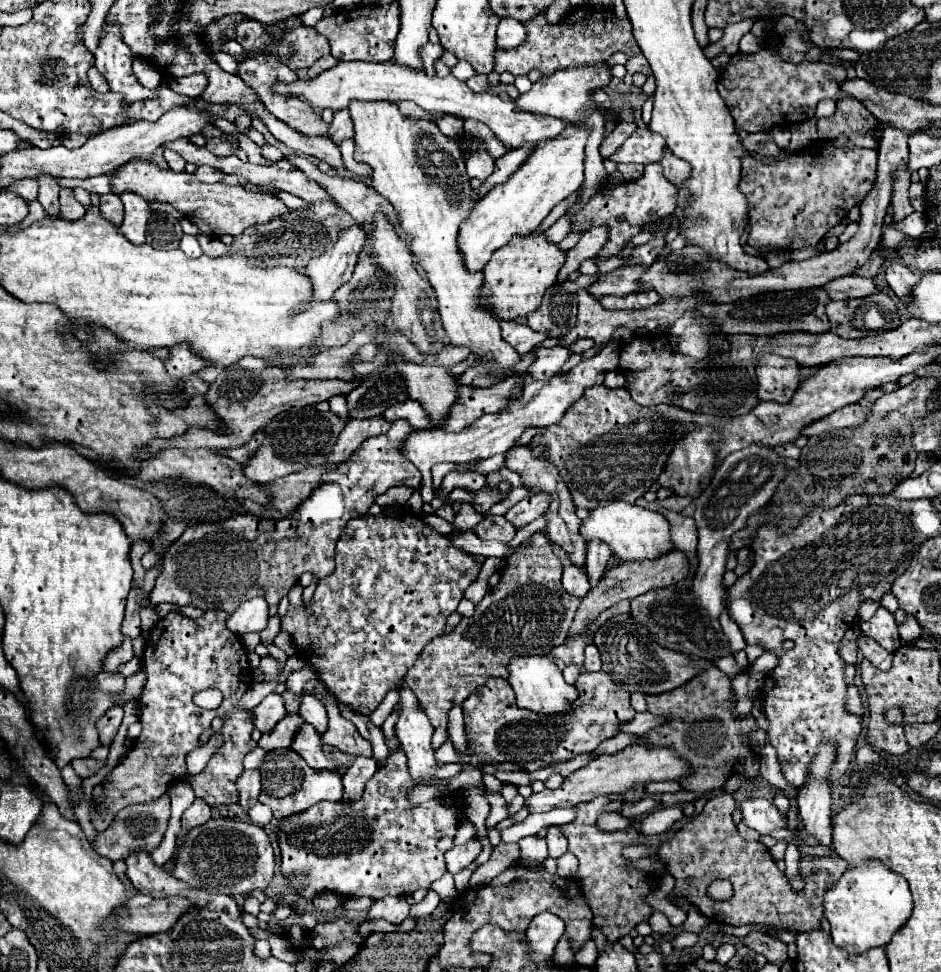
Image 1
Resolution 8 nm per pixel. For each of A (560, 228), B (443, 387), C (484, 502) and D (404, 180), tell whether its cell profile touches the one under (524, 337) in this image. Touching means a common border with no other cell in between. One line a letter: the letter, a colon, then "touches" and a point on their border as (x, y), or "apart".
A: apart
B: apart
C: apart
D: touches (508, 342)

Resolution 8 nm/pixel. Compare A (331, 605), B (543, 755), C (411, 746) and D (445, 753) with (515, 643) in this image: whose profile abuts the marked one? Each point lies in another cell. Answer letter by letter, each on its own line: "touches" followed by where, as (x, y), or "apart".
A: touches (418, 657)
B: touches (483, 684)
C: touches (424, 712)
D: touches (442, 743)

